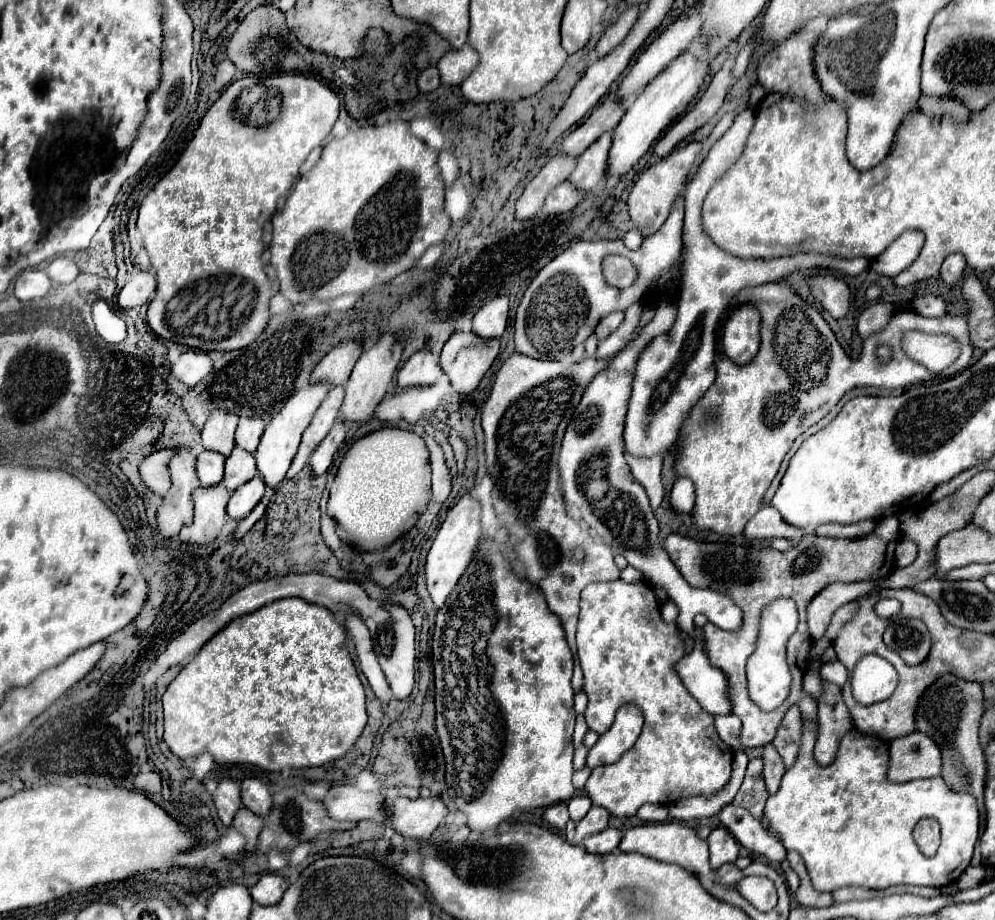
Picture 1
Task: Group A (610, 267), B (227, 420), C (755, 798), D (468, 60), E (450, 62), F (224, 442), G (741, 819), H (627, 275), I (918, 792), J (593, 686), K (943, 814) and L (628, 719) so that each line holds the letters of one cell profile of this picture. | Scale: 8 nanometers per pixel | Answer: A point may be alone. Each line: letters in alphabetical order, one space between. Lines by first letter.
A H
B F
C
D E
G
I K
J
L

